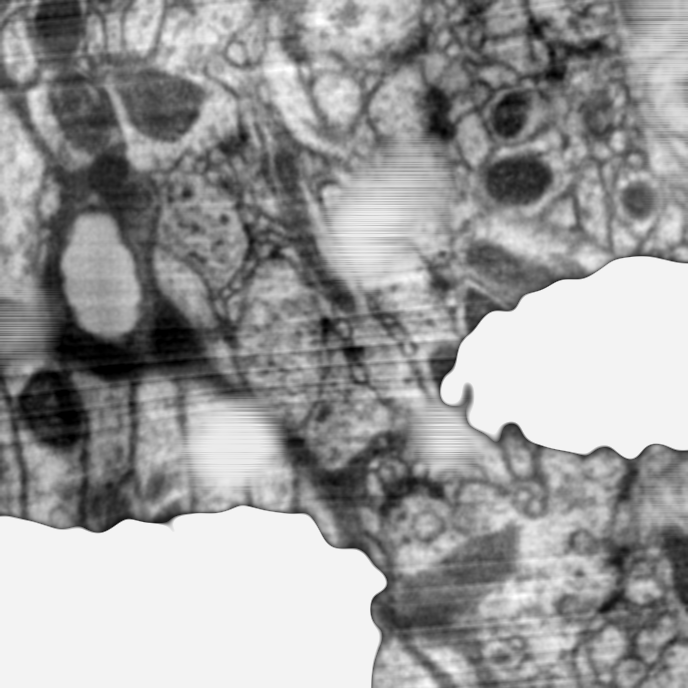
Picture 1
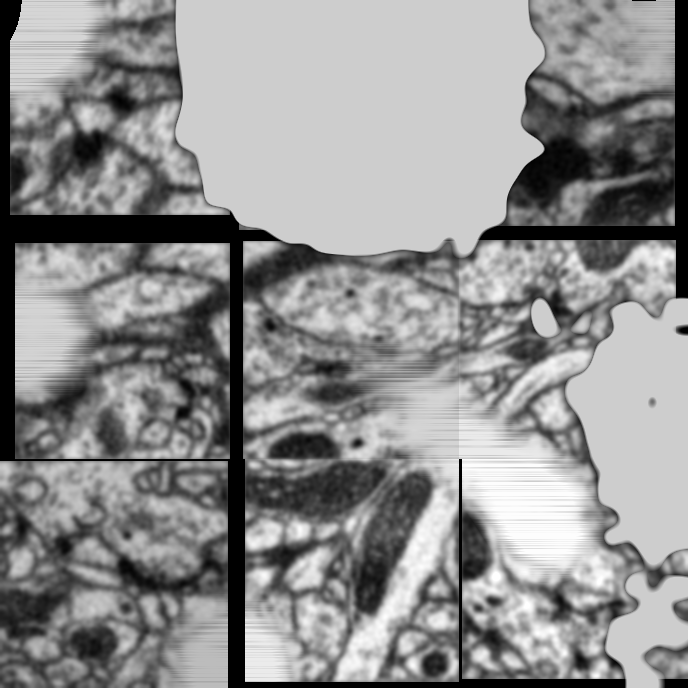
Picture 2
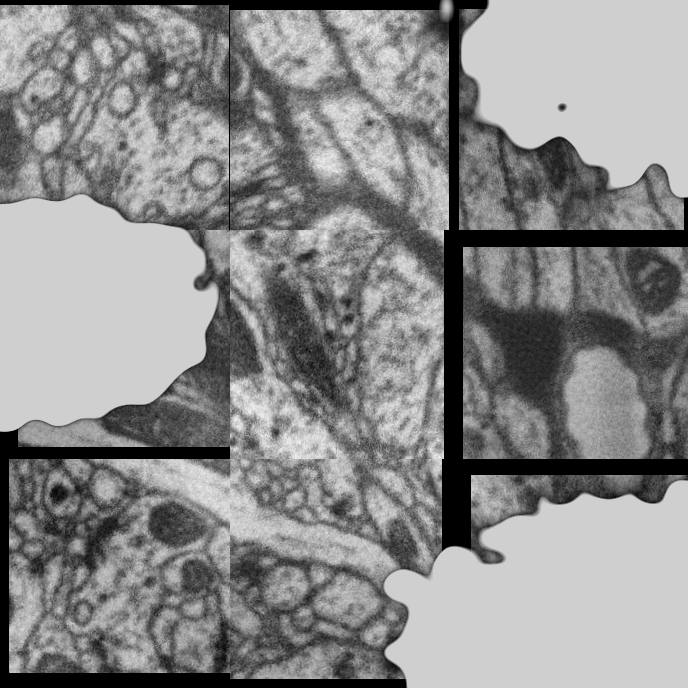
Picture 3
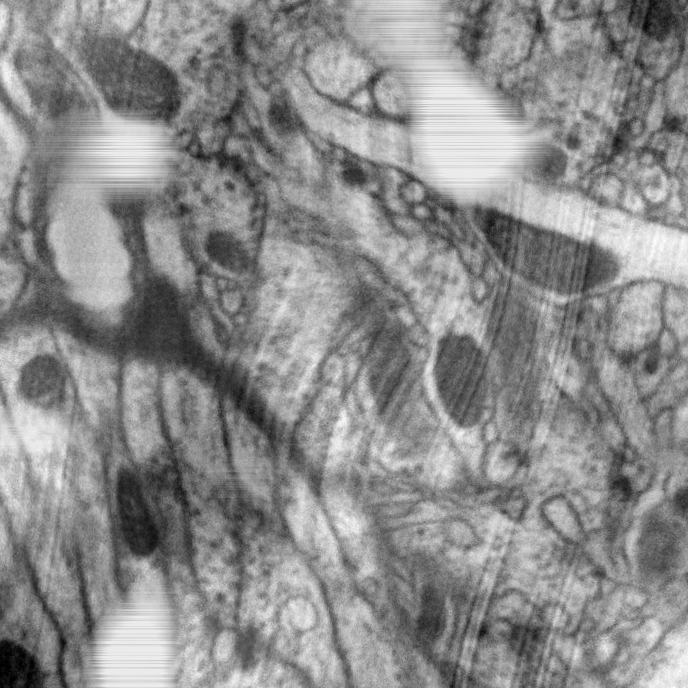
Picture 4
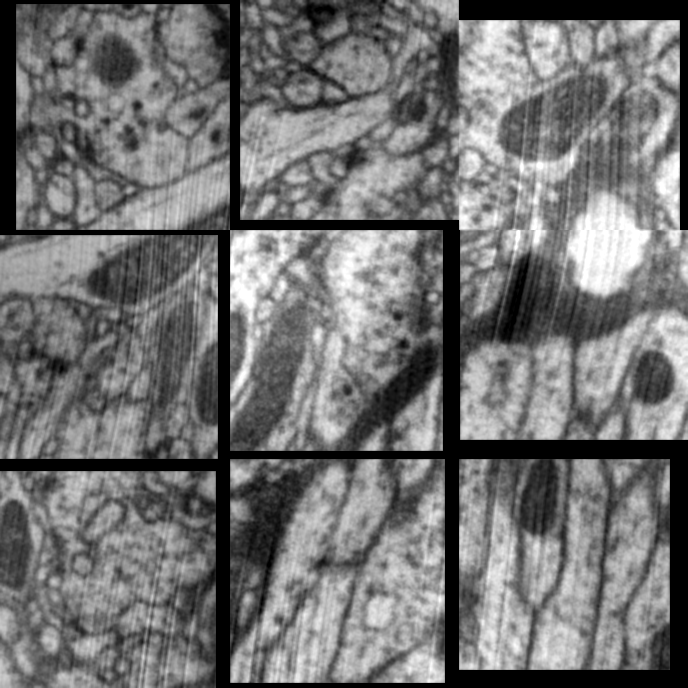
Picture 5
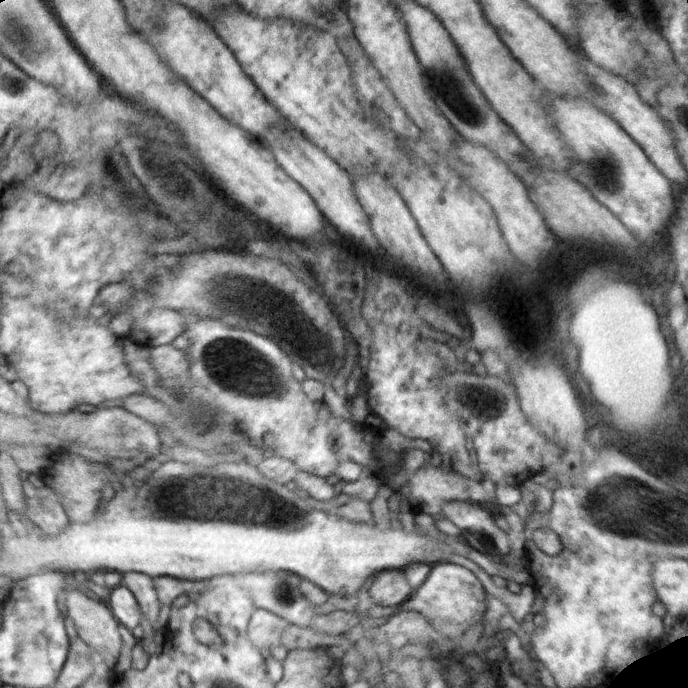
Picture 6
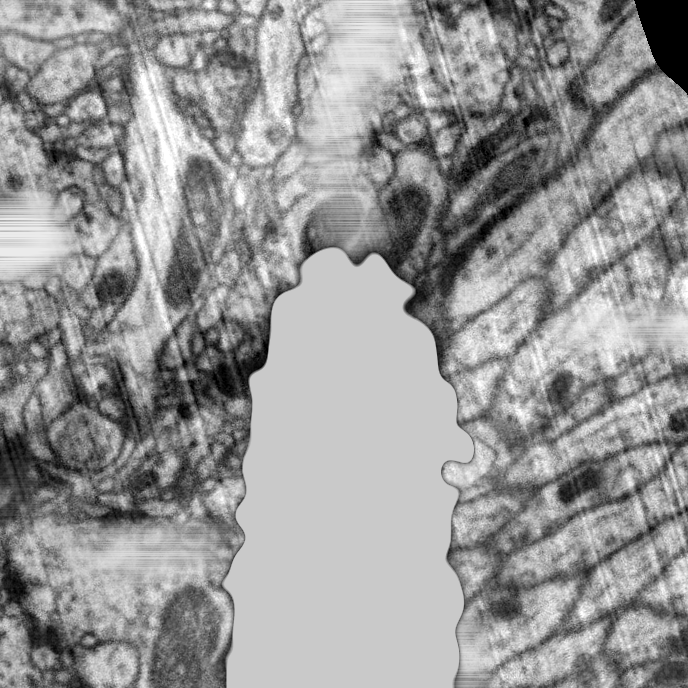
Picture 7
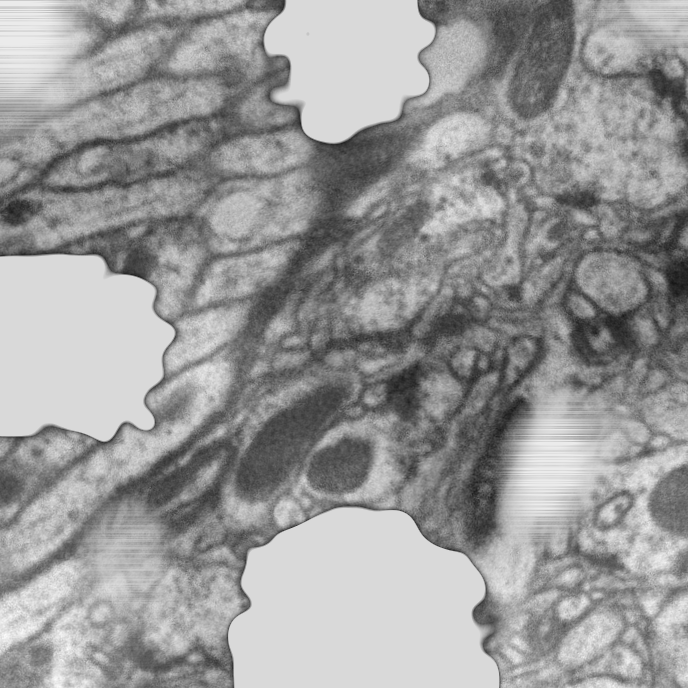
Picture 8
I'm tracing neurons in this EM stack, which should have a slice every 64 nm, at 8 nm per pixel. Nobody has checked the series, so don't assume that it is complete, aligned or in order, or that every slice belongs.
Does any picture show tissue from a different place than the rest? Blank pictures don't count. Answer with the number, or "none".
none

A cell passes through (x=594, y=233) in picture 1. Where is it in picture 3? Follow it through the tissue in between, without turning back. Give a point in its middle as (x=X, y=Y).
(x=108, y=488)

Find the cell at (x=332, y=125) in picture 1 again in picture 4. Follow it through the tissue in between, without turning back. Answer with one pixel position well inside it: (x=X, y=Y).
(x=335, y=67)

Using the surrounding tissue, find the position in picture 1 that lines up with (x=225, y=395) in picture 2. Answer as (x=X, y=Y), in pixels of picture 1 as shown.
(x=406, y=447)

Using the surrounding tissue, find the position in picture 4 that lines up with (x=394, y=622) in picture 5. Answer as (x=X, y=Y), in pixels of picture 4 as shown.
(x=289, y=625)

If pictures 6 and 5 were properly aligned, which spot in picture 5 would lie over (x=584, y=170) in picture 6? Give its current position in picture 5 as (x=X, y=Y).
(x=634, y=386)

